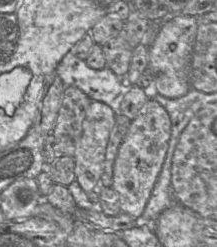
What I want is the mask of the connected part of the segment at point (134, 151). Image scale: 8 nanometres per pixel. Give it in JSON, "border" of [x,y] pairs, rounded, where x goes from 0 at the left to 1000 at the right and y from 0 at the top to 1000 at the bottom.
{"border":[[[682,401],[631,474],[604,490],[581,547],[548,591],[521,672],[521,741],[512,757],[548,789],[558,854],[608,874],[613,883],[645,883],[659,866],[668,834],[696,794],[705,757],[742,696],[779,595],[783,555],[788,486],[774,453],[710,401]]]}

